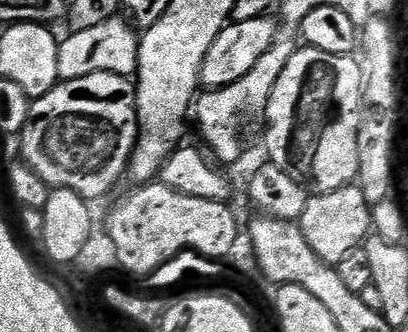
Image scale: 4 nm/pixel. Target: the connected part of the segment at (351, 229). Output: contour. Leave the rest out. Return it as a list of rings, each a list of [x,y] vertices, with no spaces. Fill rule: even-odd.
[[[358,185],[341,187],[323,195],[314,193],[306,200],[300,226],[314,252],[326,263],[337,265],[354,250],[361,248],[371,234],[371,208],[372,204]]]

